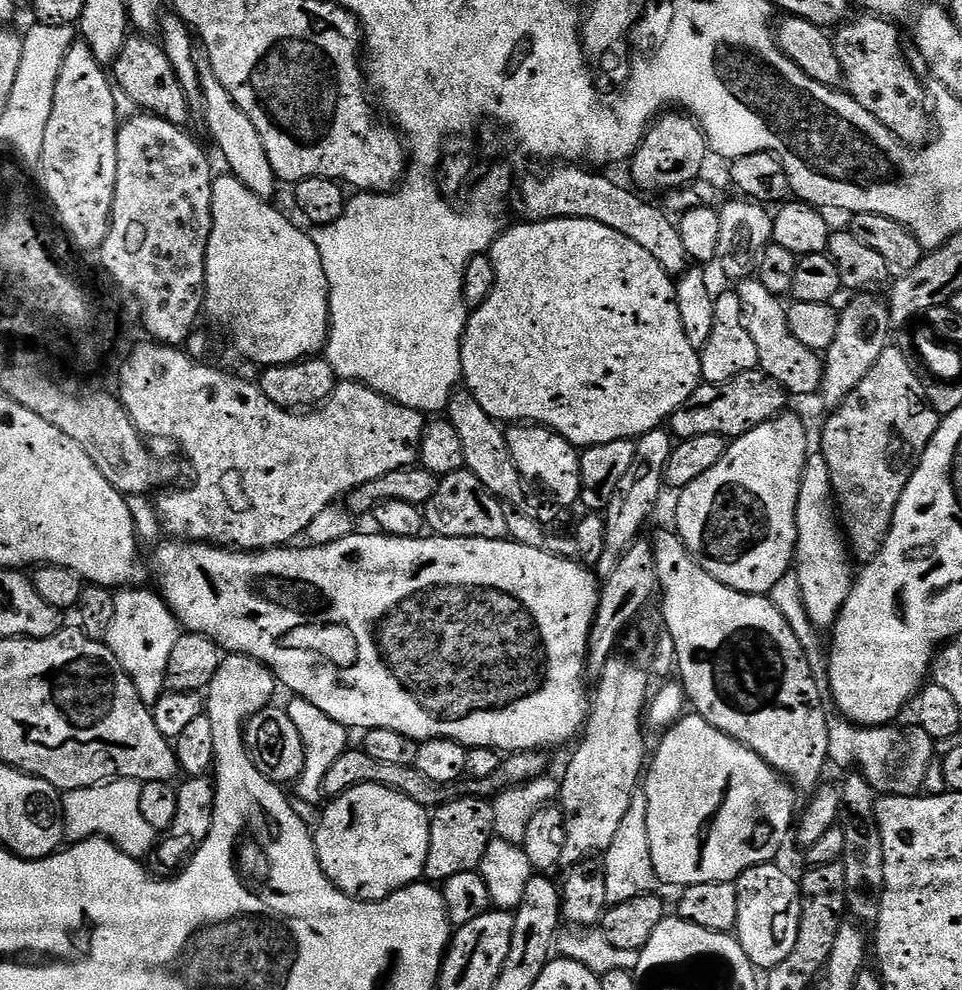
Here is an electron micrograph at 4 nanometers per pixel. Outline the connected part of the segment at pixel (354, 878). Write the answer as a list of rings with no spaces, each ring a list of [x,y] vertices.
[[[359,784],[346,794],[335,797],[320,816],[320,825],[314,828],[316,857],[330,882],[338,890],[355,900],[384,900],[407,884],[415,884],[424,876],[426,858],[430,850],[429,809],[418,806],[406,794],[377,784]]]

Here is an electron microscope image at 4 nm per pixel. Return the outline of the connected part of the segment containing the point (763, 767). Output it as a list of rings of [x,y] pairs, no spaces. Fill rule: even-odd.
[[[685,714],[680,717],[679,720],[676,721],[675,724],[672,725],[671,728],[667,729],[663,733],[664,736],[660,740],[660,745],[656,748],[656,753],[651,753],[650,763],[646,768],[646,775],[642,780],[642,791],[646,794],[646,834],[650,834],[650,858],[654,858],[654,870],[656,871],[656,879],[657,881],[663,882],[664,880],[668,884],[680,884],[679,886],[687,886],[689,884],[701,884],[702,882],[735,882],[743,872],[746,870],[750,870],[754,866],[758,866],[759,864],[767,864],[769,862],[775,861],[777,859],[776,855],[780,852],[780,847],[783,846],[787,840],[790,840],[790,833],[794,828],[794,821],[798,816],[798,808],[796,812],[796,796],[798,797],[797,789],[793,788],[791,783],[785,777],[781,776],[776,769],[771,768],[770,765],[765,762],[762,757],[758,754],[754,754],[754,750],[750,750],[746,747],[742,742],[738,742],[734,738],[730,738],[725,734],[722,730],[718,730],[714,726],[710,726],[710,722],[706,722],[706,718],[702,718],[701,716],[697,716],[695,714]]]

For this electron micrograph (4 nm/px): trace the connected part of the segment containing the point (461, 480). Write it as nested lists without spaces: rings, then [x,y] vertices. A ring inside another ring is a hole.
[[[467,468],[439,477],[434,498],[423,505],[424,522],[429,533],[446,538],[486,538],[502,540],[508,536],[505,505]]]

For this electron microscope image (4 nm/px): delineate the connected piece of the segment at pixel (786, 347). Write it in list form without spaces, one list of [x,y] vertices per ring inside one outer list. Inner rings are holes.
[[[759,278],[739,281],[738,291],[742,302],[744,325],[746,330],[750,330],[750,338],[754,338],[754,346],[758,346],[759,371],[774,378],[774,382],[778,382],[793,397],[815,397],[820,391],[820,383],[824,380],[824,361],[821,353],[802,346],[802,342],[798,342],[794,334],[790,334],[785,301],[770,294],[770,290],[762,286]]]

